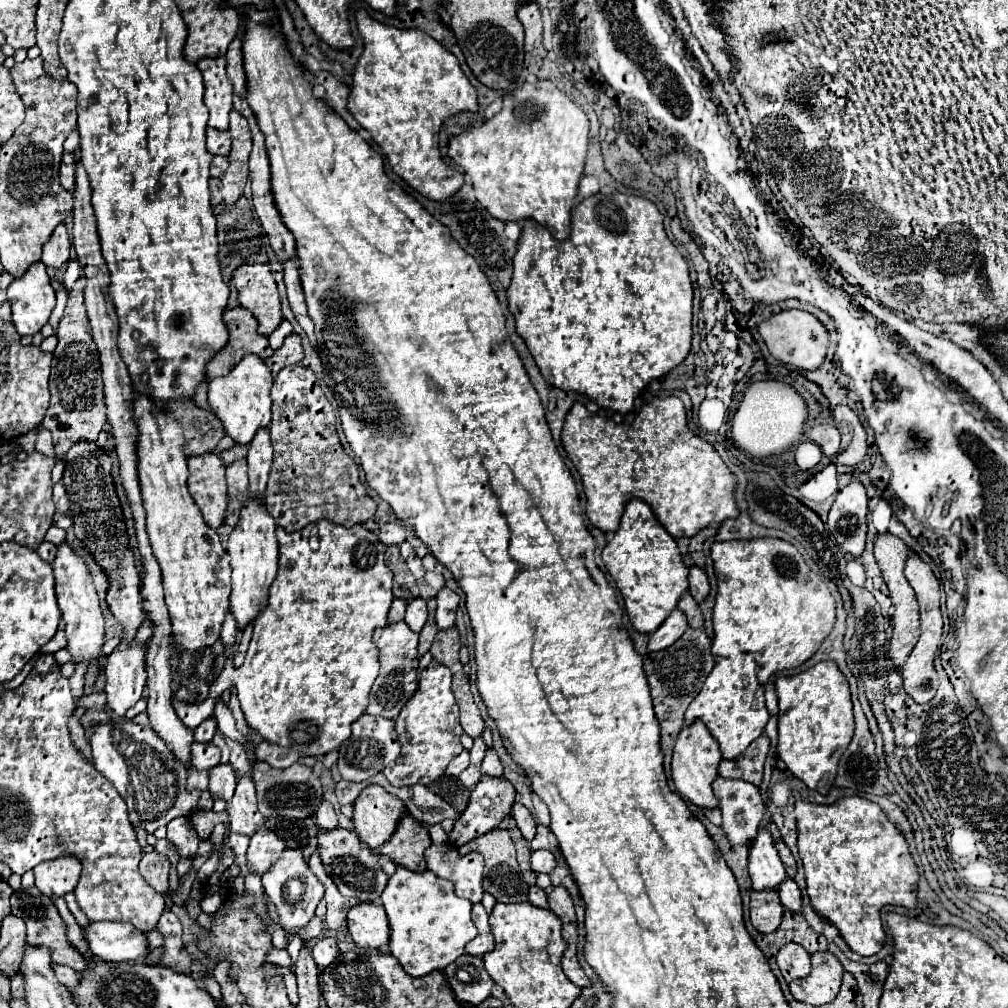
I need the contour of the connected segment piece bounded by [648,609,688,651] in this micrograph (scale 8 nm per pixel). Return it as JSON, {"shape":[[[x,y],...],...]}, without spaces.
{"shape":[[[674,609],[670,613],[670,617],[666,619],[666,623],[662,623],[662,627],[658,627],[658,631],[654,631],[650,635],[650,641],[648,641],[650,651],[662,651],[662,649],[674,645],[684,635],[686,629],[688,629],[686,615],[680,609]]]}

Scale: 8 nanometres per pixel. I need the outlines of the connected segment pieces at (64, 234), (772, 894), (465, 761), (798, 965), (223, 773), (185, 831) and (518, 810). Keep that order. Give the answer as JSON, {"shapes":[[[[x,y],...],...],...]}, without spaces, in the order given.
{"shapes":[[[[60,223],[52,237],[44,243],[42,247],[42,263],[46,267],[62,267],[68,263],[70,259],[70,249],[72,249],[72,243],[70,243],[70,237],[68,237],[68,231],[66,231],[66,225]]],[[[772,889],[764,891],[752,891],[750,897],[750,919],[756,931],[760,933],[772,933],[778,929],[782,921],[784,907],[778,899],[778,893]]],[[[462,751],[462,753],[448,765],[446,775],[450,775],[450,777],[458,777],[468,765],[470,765],[470,755],[468,755],[468,751]]],[[[796,943],[784,945],[778,951],[776,961],[788,983],[798,977],[806,977],[810,973],[810,953],[802,945],[796,945]]],[[[218,765],[210,771],[210,787],[212,799],[224,799],[230,801],[236,789],[236,775],[232,765]]],[[[178,817],[168,823],[168,843],[182,855],[182,857],[194,857],[200,845],[200,837],[194,831],[194,825],[190,817]]],[[[516,803],[516,805],[514,805],[514,811],[512,811],[512,817],[516,819],[516,825],[518,825],[518,829],[522,831],[524,839],[526,839],[526,841],[532,841],[534,835],[536,835],[536,821],[534,821],[532,813],[530,813],[524,805]]]]}

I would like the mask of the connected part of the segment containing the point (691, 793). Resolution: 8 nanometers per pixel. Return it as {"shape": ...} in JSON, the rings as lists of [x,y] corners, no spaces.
{"shape":[[[704,723],[686,725],[678,735],[678,741],[674,745],[674,755],[672,755],[672,781],[678,789],[678,793],[684,795],[686,799],[690,799],[698,807],[704,807],[704,809],[718,807],[720,801],[712,791],[712,783],[718,777],[720,761],[722,761],[720,747],[712,739],[710,731],[706,731],[706,725]]]}

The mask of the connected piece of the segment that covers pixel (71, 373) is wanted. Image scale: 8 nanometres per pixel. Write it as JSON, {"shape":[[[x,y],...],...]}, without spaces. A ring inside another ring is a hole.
{"shape":[[[80,277],[69,293],[64,315],[58,327],[58,345],[52,359],[52,373],[50,373],[50,407],[42,425],[52,433],[54,441],[54,455],[58,459],[66,457],[68,449],[78,441],[96,441],[98,433],[106,423],[106,405],[102,393],[102,377],[100,377],[100,363],[98,353],[94,347],[90,321],[84,307],[84,286],[86,278]]]}

